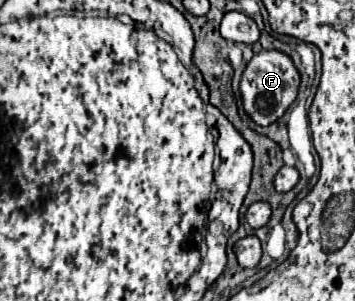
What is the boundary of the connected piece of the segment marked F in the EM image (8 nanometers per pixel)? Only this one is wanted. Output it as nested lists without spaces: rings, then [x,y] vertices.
[[[261,50],[259,54],[255,54],[241,76],[243,108],[247,116],[259,126],[269,126],[277,122],[297,98],[297,90],[299,90],[299,72],[287,54],[277,50],[269,52]]]

